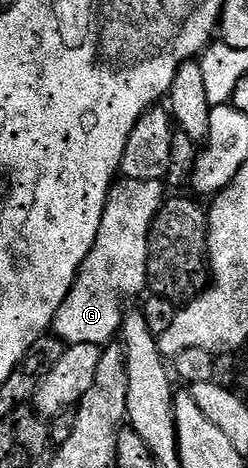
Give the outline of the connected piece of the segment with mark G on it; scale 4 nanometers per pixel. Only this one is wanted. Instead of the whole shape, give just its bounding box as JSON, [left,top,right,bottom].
[51,179,165,347]

